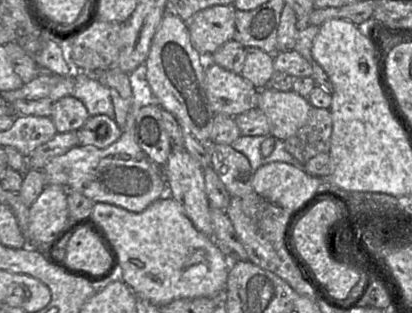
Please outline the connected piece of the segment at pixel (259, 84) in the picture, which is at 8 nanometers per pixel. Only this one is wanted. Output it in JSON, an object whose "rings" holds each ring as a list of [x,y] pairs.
{"rings":[[[245,47],[245,61],[241,76],[256,89],[268,87],[274,73],[273,56],[257,47]]]}

